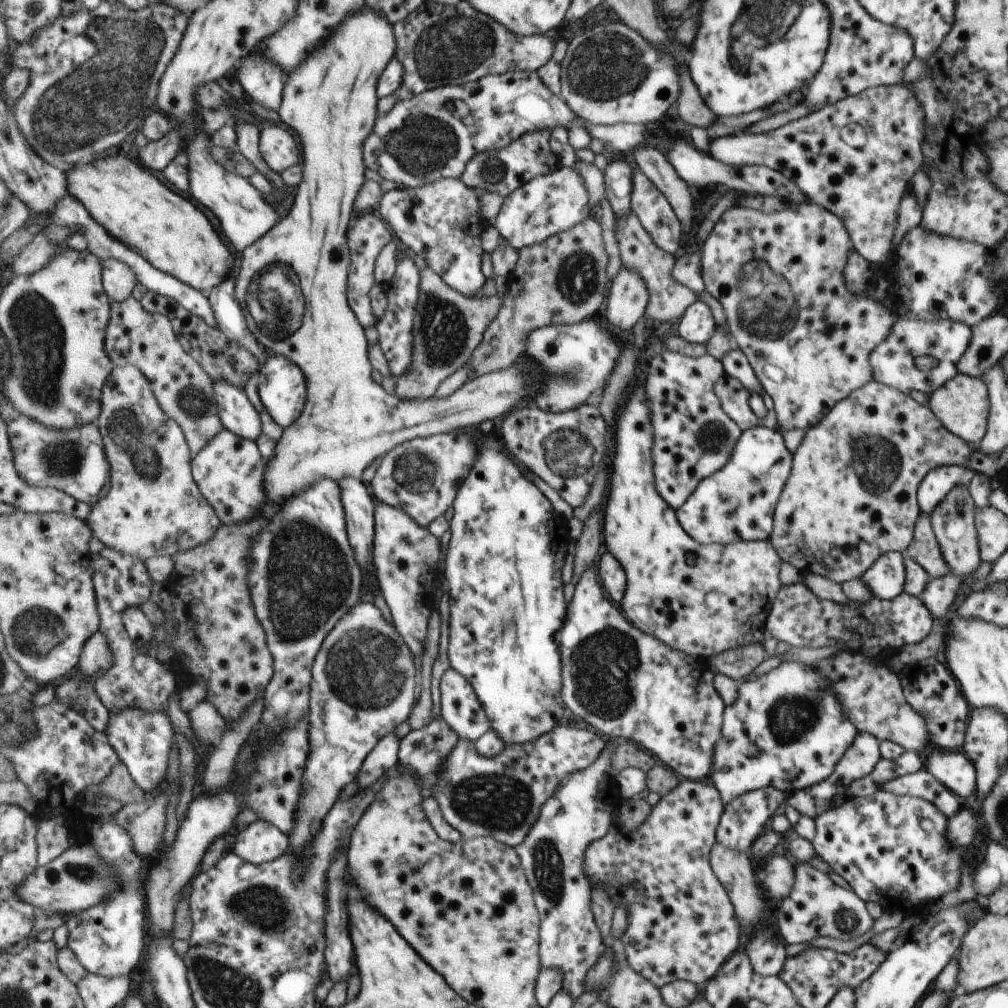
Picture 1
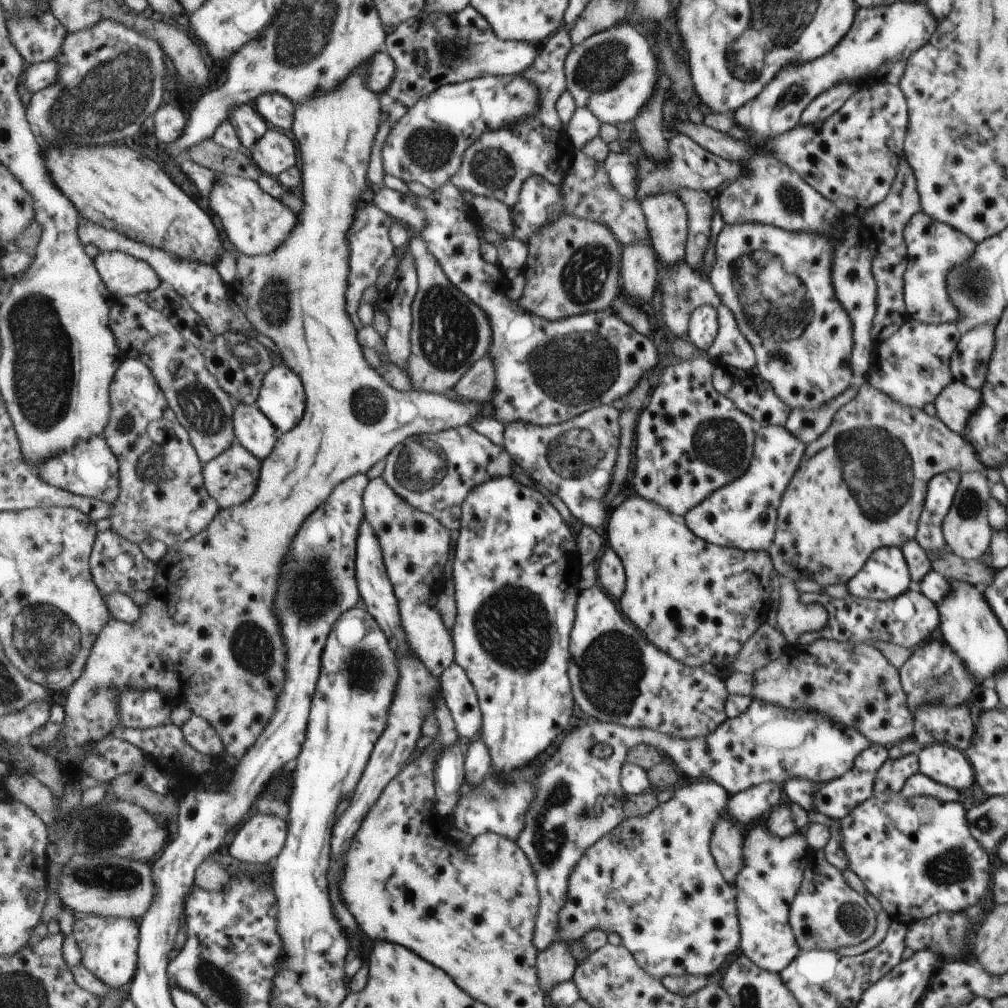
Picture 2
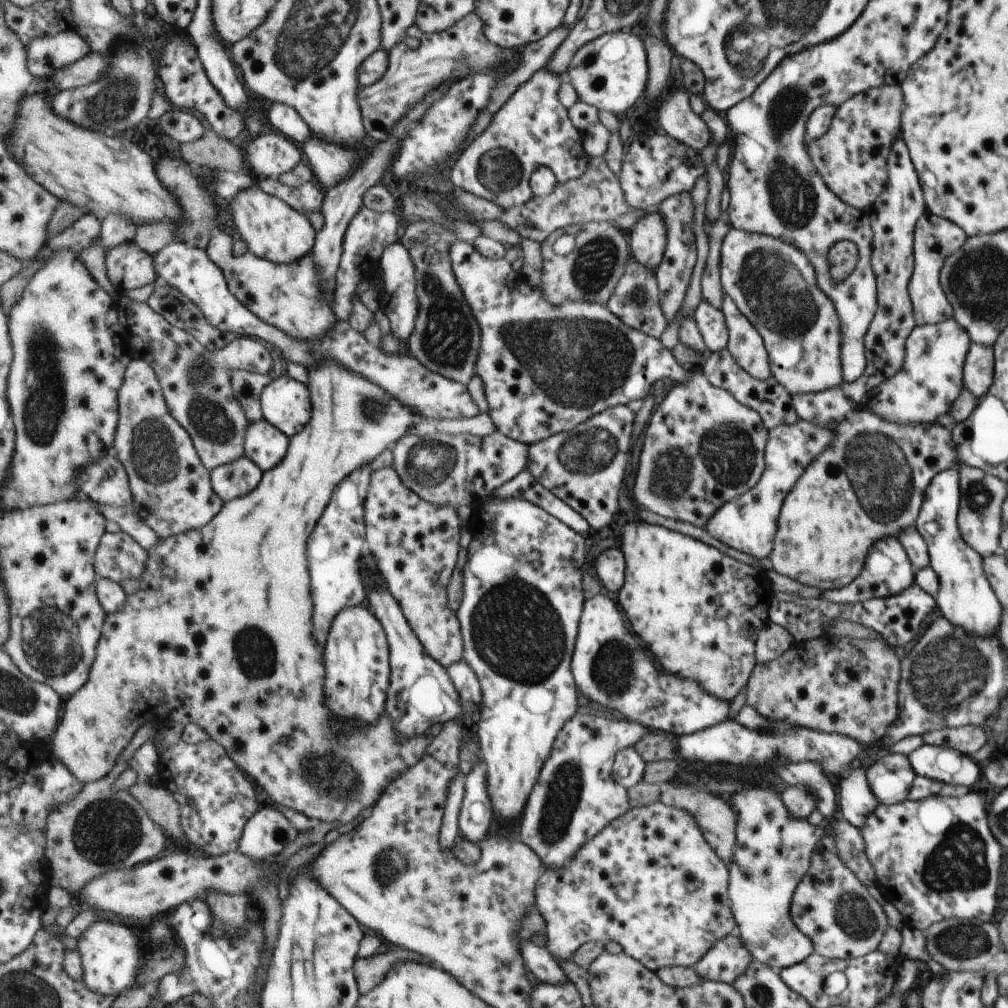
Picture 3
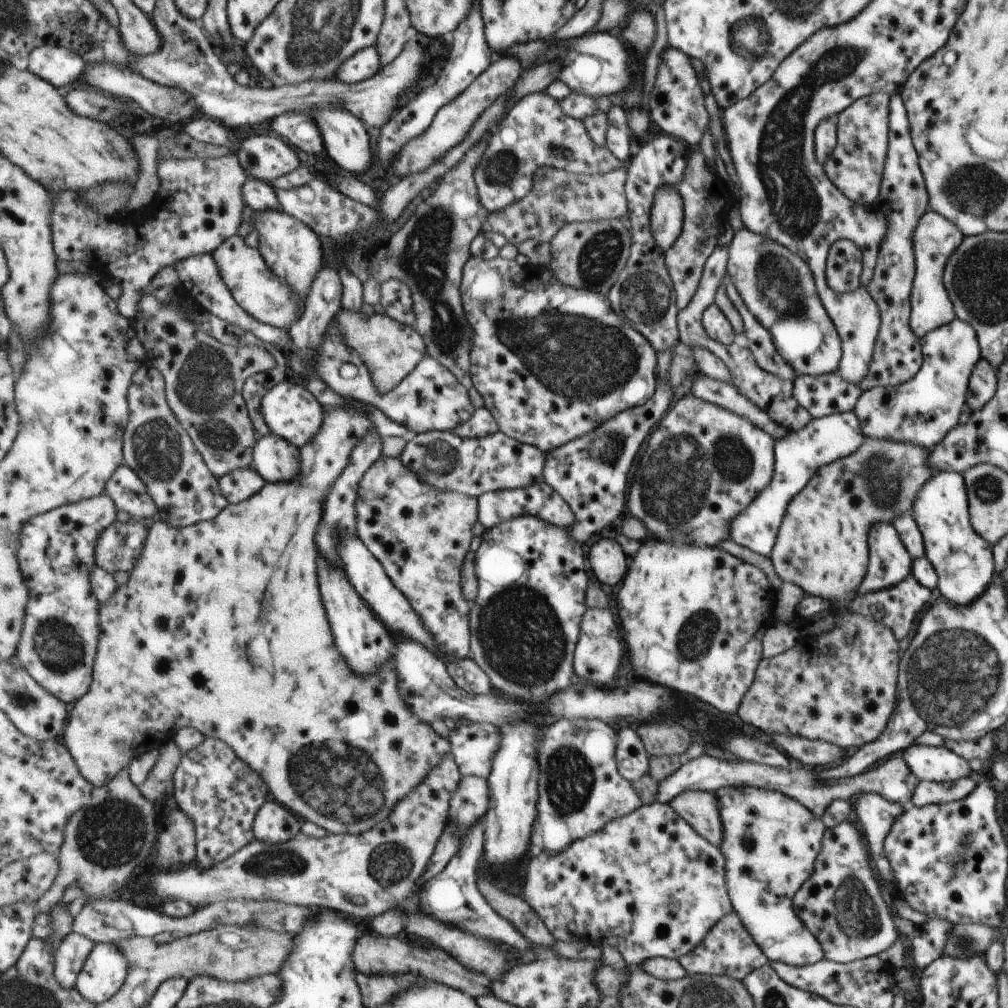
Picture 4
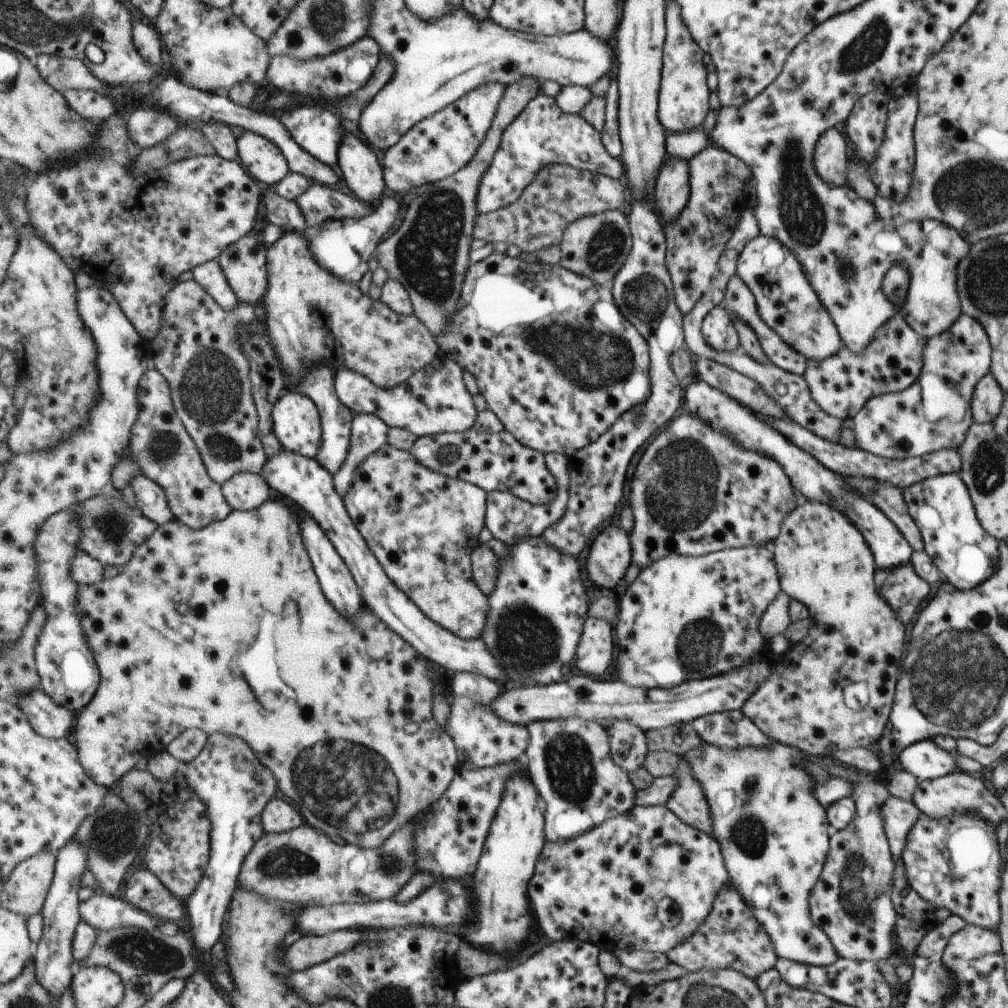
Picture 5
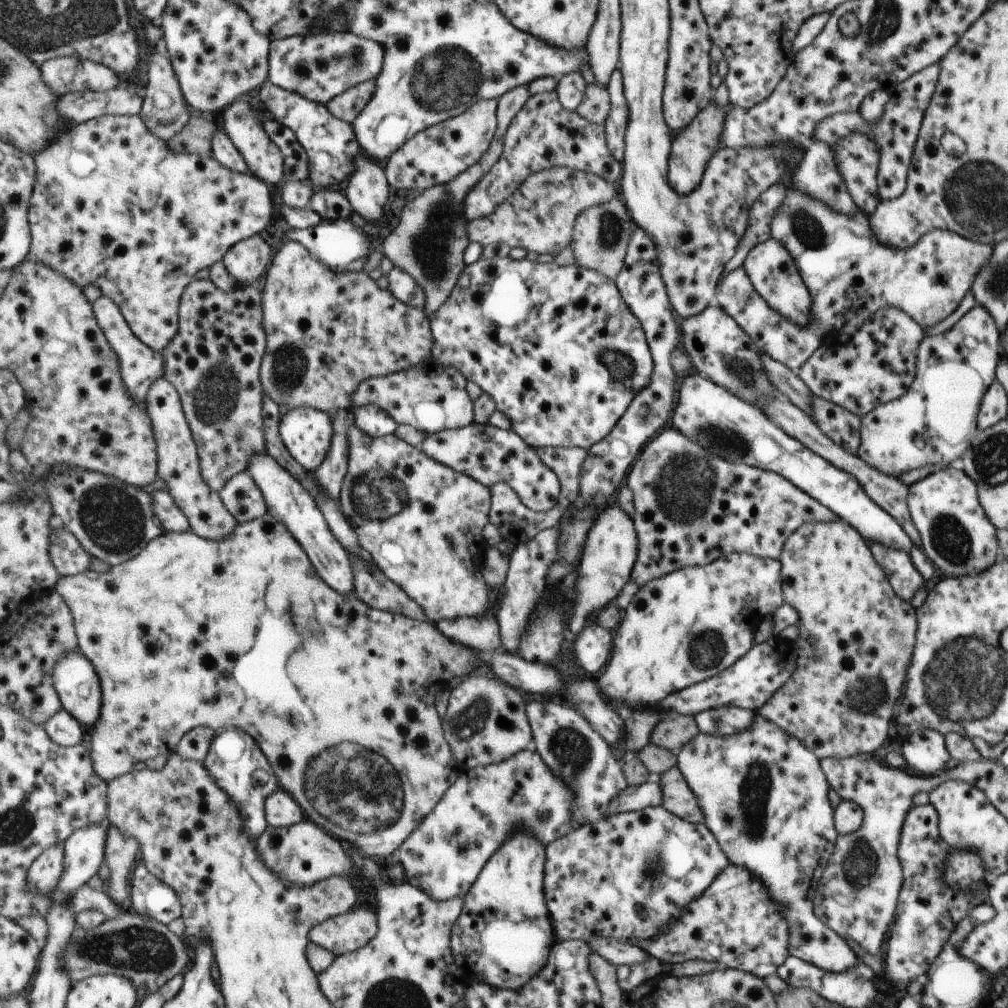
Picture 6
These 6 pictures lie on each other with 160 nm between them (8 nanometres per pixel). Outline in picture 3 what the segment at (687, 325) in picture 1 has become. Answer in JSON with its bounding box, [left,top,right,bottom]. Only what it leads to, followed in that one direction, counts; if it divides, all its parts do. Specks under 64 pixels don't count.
[691,300,729,352]

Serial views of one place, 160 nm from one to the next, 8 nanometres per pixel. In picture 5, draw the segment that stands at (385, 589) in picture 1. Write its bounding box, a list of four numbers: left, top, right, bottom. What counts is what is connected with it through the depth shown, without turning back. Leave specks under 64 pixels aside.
[344,444,490,639]

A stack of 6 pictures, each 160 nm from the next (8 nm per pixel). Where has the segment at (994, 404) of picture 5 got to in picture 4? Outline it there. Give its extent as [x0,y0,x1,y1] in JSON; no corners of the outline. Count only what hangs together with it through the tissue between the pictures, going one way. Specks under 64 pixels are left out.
[965,359,997,411]

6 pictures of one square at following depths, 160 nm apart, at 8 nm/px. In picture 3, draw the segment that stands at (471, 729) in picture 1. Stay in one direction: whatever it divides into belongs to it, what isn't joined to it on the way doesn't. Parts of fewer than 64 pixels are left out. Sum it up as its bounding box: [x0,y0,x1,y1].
[448,660,483,712]

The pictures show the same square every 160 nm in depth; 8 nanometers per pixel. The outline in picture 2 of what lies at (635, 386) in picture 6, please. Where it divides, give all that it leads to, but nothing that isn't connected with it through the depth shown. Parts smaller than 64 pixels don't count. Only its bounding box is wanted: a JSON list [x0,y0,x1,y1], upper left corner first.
[373,182,657,427]

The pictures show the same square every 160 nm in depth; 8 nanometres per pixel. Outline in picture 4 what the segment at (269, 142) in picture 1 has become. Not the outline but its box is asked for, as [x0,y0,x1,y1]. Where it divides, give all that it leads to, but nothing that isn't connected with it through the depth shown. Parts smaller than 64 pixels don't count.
[237,134,301,184]

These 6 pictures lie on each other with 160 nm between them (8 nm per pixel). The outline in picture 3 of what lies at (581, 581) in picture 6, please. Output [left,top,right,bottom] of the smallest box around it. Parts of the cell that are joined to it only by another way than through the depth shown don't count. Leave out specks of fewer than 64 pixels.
[593,547,624,592]

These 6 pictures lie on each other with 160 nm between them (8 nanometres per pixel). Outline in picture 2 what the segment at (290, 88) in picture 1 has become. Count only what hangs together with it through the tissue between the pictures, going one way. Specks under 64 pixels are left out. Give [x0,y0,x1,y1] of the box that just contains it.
[58,62,481,780]

